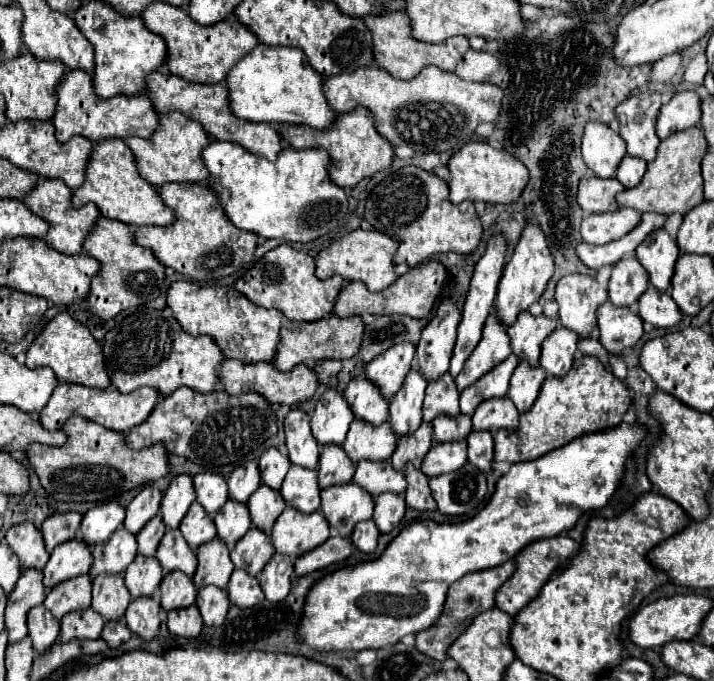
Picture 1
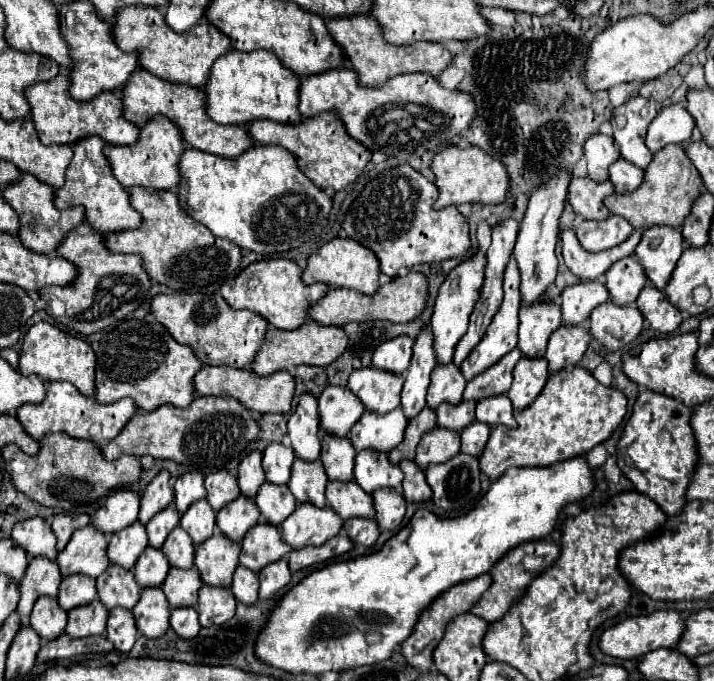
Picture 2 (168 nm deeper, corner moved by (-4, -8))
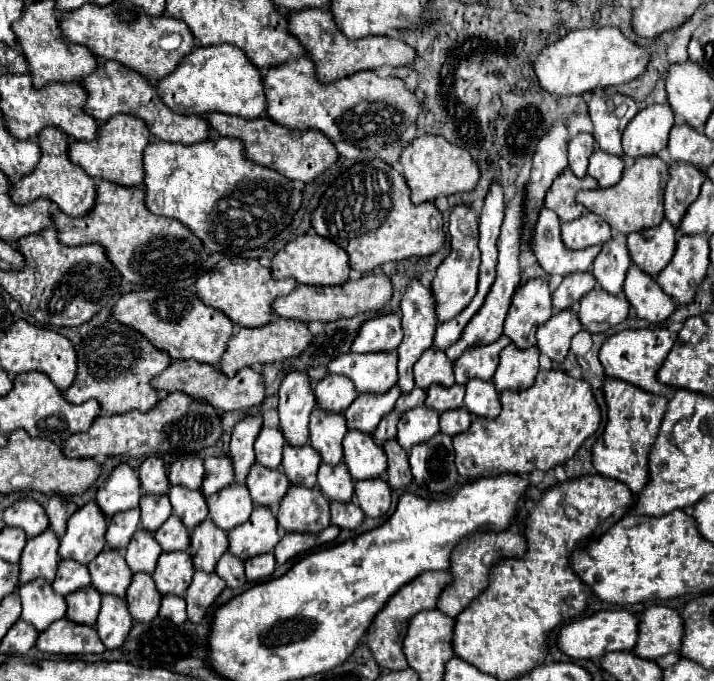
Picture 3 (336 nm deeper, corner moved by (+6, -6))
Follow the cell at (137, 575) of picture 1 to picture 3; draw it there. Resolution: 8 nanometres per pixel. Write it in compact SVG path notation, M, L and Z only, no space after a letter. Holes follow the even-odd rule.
M142 528L136 530L136 534L132 536L132 542L128 544L126 550L126 562L130 566L130 570L136 572L144 572L144 574L152 574L156 568L156 562L160 558L162 550L160 544L156 544L154 536L144 532Z

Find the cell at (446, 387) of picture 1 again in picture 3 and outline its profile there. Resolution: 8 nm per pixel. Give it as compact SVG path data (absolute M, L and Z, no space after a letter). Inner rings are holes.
M428 348L414 366L414 380L416 386L422 390L428 390L432 384L452 386L454 384L452 362L448 362L444 352L436 348Z

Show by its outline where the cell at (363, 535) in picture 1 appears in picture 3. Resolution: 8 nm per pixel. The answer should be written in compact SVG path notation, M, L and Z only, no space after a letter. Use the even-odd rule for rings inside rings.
M332 502L330 510L332 510L332 524L336 524L338 528L356 530L364 520L364 512L354 502L348 502L348 504Z

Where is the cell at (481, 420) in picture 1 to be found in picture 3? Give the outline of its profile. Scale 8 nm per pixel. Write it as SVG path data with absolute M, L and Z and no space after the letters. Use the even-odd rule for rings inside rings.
M472 380L466 386L464 408L474 418L490 418L494 420L500 414L500 394L494 382L480 382Z

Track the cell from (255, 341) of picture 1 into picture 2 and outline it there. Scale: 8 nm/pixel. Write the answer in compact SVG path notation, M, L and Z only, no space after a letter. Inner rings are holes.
M156 294L150 300L150 314L168 328L170 336L178 344L194 348L194 354L202 364L210 366L230 366L230 368L248 368L262 346L268 322L262 316L248 310L234 310L226 304L220 294Z

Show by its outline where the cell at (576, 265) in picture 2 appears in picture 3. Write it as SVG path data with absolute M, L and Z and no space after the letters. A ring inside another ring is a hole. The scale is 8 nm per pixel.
M548 208L540 210L540 222L536 224L536 242L532 242L532 246L540 266L544 266L548 274L560 276L590 270L594 258L600 252L600 246L590 246L576 252L566 248L560 234L560 220Z

